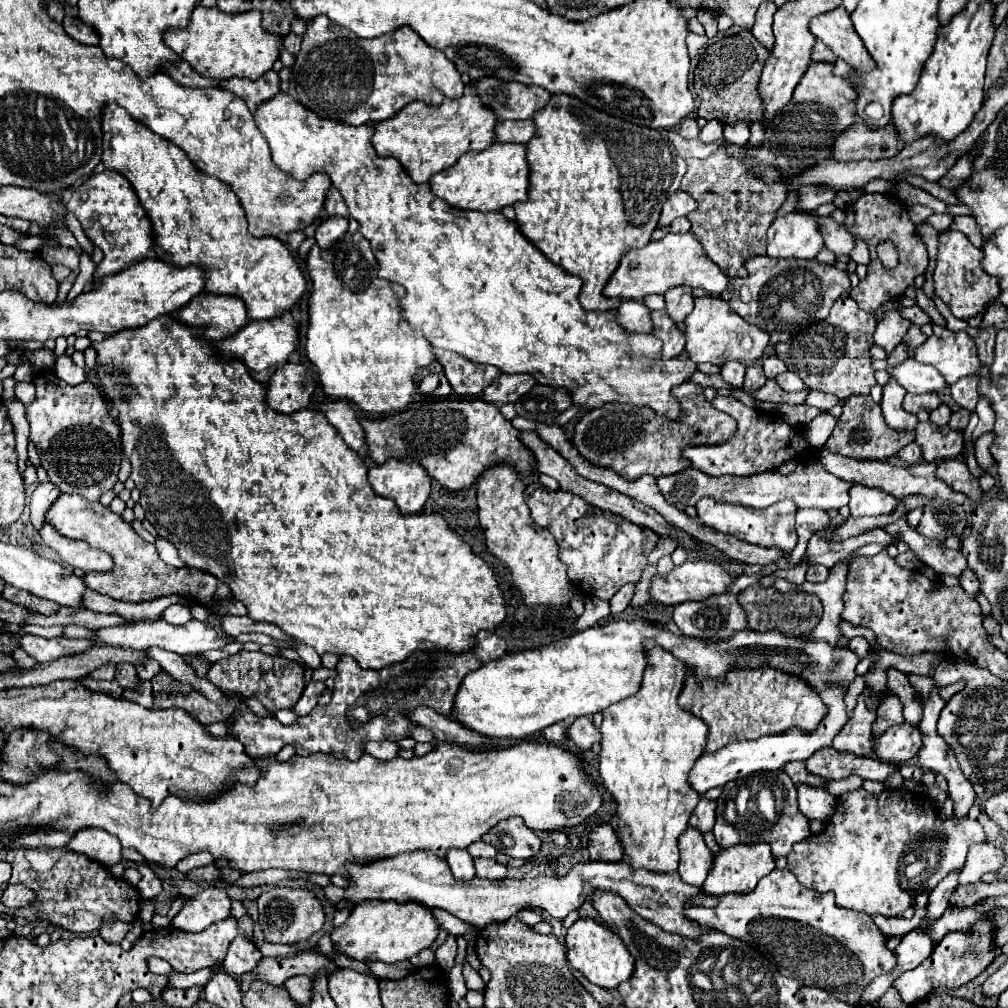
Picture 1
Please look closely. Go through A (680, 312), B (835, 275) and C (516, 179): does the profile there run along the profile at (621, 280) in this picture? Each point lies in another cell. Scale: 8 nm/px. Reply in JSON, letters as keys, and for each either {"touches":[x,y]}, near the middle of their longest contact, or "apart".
{"A":{"touches":[677,286]},"B":{"touches":[727,287]},"C":"apart"}

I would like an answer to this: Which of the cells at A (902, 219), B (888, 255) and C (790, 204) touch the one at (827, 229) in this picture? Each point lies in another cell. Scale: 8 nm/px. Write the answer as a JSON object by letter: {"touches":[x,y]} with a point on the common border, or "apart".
{"A":{"touches":[848,231]},"B":"apart","C":"apart"}

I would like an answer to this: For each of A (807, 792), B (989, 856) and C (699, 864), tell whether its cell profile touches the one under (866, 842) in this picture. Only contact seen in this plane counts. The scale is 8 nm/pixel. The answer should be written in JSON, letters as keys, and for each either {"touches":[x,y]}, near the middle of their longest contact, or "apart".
{"A":{"touches":[833,810]},"B":{"touches":[968,851]},"C":"apart"}

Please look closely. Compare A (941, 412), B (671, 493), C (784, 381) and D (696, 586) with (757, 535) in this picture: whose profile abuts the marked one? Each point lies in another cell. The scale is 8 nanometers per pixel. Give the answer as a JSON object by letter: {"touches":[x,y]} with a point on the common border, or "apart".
{"A":"apart","B":{"touches":[746,505]},"C":"apart","D":"apart"}

